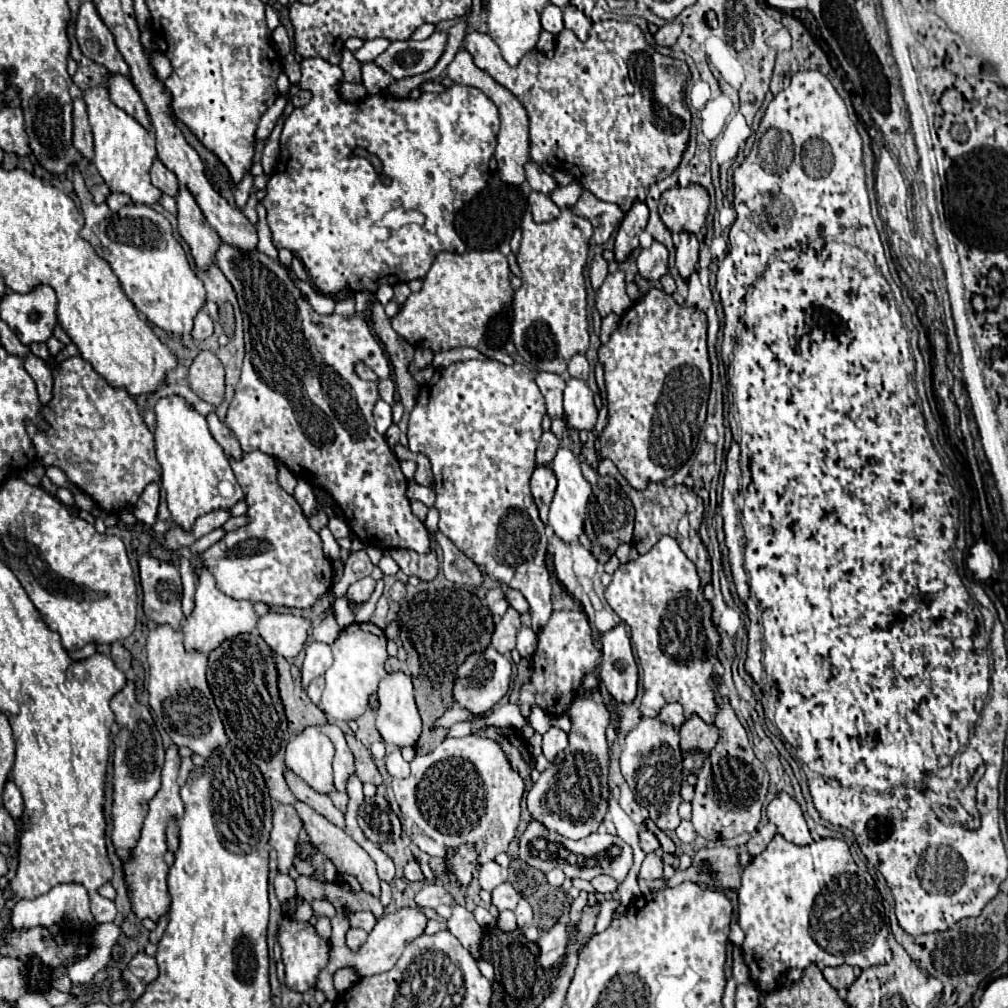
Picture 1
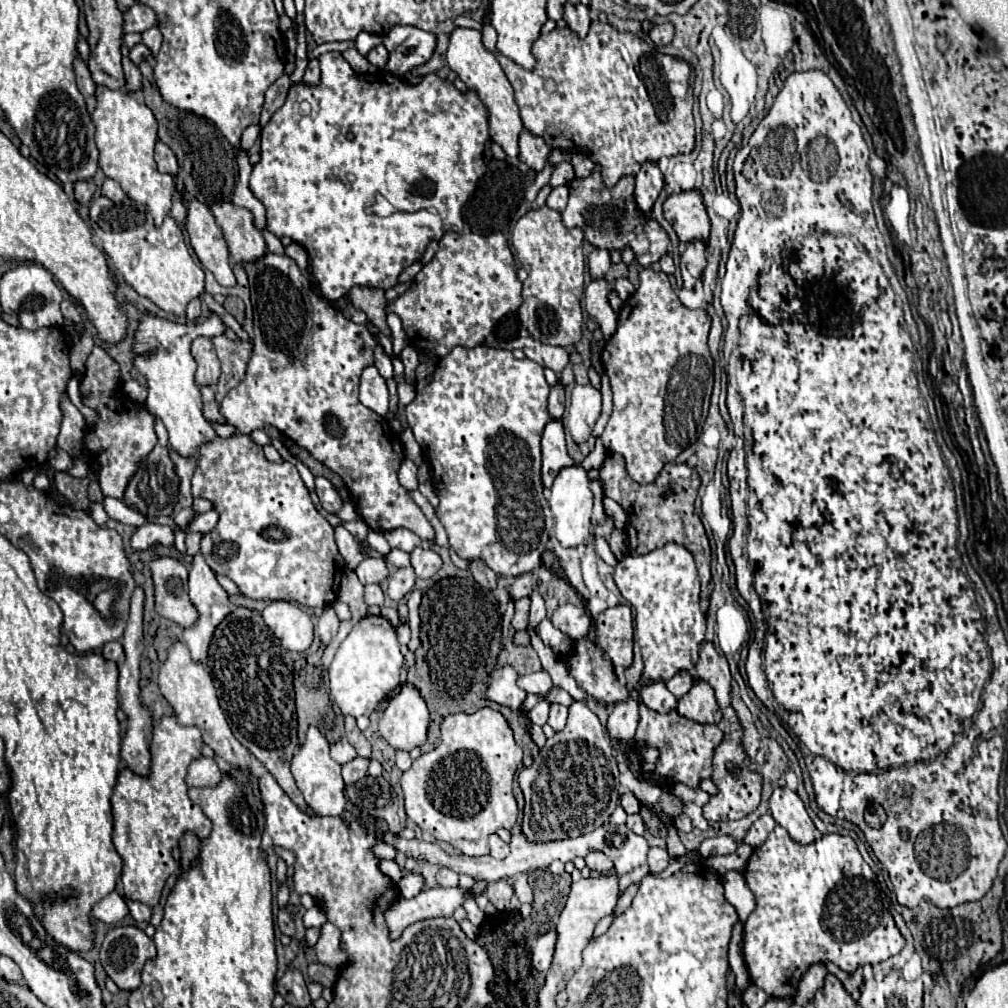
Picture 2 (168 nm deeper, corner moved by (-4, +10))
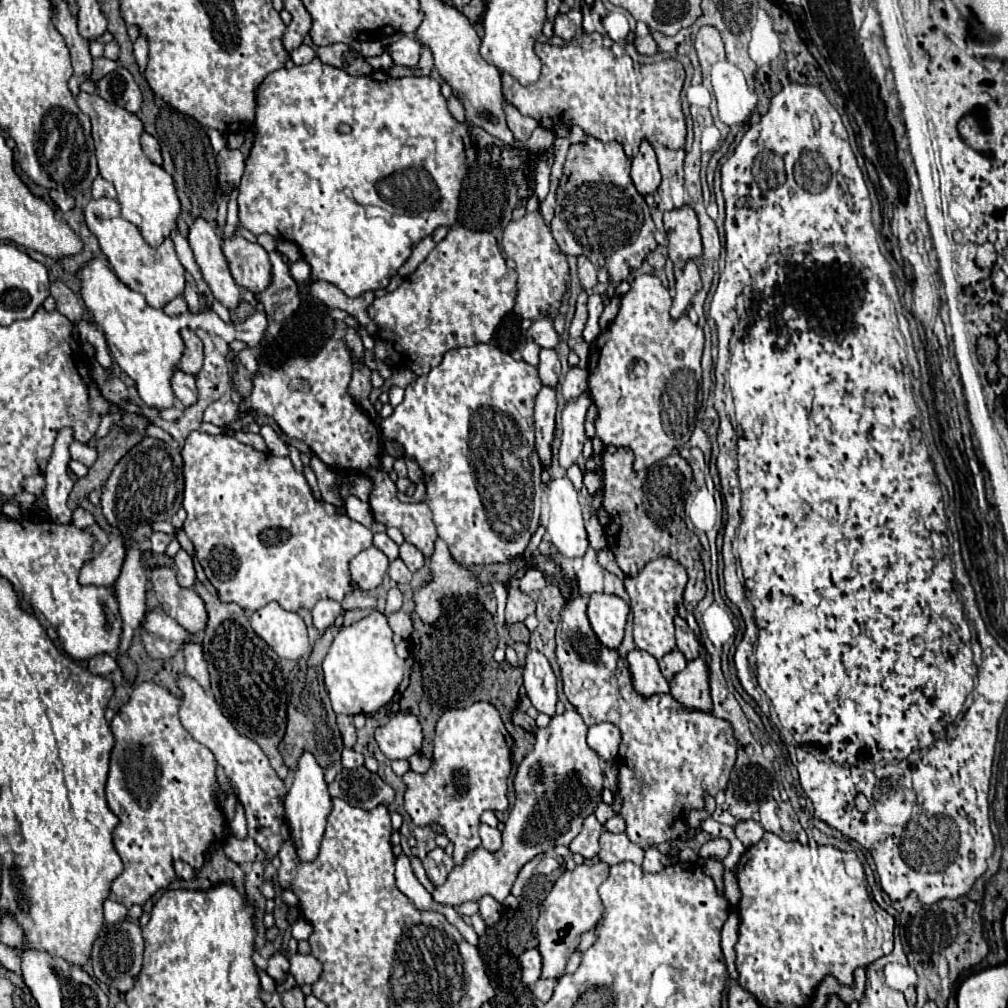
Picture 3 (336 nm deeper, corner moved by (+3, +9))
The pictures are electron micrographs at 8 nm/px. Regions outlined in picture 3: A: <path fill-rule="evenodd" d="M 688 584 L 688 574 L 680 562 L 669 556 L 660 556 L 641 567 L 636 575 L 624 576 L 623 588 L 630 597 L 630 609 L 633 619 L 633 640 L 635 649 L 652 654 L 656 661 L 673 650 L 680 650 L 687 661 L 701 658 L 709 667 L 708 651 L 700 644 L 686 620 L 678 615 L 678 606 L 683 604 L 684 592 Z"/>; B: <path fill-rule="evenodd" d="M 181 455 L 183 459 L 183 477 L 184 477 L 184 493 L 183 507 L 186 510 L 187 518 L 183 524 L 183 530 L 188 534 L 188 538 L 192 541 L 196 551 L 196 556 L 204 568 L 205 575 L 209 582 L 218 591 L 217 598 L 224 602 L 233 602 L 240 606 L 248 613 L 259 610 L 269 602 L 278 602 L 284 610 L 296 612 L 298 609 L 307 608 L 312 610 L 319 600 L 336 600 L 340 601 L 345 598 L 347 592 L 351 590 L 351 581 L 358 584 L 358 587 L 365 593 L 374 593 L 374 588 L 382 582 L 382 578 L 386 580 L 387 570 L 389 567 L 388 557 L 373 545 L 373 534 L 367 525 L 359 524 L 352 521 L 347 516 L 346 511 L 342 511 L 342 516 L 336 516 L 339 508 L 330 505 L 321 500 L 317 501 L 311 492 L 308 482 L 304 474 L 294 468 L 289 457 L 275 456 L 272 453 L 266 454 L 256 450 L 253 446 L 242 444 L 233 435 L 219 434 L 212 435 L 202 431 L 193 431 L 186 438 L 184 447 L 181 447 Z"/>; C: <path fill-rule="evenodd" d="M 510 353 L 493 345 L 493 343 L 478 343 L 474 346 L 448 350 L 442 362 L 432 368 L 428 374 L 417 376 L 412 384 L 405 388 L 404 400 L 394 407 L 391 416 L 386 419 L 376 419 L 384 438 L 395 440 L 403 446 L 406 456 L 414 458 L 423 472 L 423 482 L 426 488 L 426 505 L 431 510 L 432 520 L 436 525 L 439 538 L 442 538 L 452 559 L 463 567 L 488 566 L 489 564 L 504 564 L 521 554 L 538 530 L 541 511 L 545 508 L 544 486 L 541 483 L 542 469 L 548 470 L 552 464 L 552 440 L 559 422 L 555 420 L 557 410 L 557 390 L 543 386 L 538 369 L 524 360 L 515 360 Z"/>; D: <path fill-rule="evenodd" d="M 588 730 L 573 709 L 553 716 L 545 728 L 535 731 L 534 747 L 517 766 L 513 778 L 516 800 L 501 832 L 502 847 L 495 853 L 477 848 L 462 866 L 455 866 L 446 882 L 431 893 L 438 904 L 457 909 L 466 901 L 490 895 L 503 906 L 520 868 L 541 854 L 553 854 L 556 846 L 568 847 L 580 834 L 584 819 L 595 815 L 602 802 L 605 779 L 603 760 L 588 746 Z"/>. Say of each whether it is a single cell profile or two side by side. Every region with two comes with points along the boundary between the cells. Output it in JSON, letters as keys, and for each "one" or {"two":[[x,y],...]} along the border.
{"A":{"two":[[678,616],[674,619],[675,644],[677,648]]},"B":{"two":[[372,545],[360,551],[349,562],[348,570],[351,580]]},"C":{"two":[[542,384],[534,400],[532,418],[535,452],[543,467]]},"D":"one"}

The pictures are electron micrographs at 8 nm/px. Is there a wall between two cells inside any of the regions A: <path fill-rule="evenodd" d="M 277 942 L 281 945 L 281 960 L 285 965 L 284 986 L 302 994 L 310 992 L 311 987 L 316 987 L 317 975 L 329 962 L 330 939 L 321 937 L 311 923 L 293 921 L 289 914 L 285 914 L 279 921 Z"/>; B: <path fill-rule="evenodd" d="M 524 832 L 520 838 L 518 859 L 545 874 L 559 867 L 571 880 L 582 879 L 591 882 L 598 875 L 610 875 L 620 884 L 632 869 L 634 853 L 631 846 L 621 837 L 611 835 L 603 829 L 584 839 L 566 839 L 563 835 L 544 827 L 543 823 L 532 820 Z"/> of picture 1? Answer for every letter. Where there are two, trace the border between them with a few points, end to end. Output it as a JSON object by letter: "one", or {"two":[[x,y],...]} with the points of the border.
{"A":"one","B":"one"}

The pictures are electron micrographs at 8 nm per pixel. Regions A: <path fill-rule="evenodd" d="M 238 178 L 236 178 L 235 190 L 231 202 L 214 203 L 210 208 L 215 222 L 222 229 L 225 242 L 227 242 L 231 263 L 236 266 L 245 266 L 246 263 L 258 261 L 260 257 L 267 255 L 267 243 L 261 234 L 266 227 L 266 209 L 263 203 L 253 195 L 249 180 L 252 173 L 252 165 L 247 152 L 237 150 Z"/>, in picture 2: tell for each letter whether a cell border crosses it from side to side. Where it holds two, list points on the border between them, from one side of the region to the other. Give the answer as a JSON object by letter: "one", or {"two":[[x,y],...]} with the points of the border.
{"A":{"two":[[231,202],[246,208],[252,215],[252,223],[260,231]]}}

